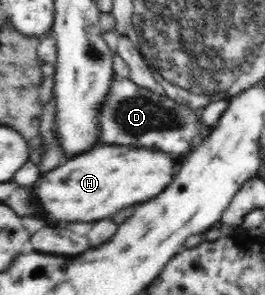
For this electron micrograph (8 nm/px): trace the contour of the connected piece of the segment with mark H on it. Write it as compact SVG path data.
M98 146L42 174L32 192L50 226L96 222L114 216L122 208L154 198L170 184L177 166L174 156L161 150Z

